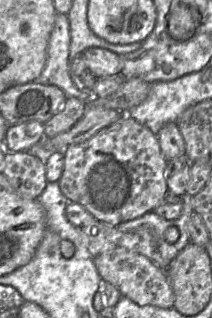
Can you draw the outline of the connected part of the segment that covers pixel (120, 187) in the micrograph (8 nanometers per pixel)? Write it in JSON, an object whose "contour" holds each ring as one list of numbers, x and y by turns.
{"contour":[[124,116,85,142,64,151,64,169,58,180,63,195,80,204,95,219,110,226,152,212,165,198,167,160,157,135,135,119]]}

